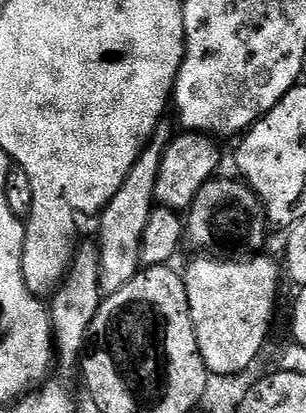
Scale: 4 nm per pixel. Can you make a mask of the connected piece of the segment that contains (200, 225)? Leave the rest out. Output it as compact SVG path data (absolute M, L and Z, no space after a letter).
M220 179L207 180L194 198L186 216L187 246L212 258L247 258L259 253L263 249L260 247L264 244L266 229L264 207L243 180Z

